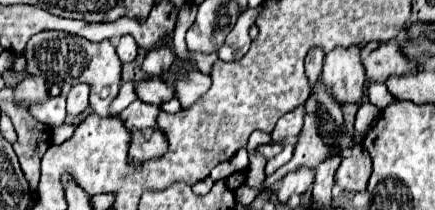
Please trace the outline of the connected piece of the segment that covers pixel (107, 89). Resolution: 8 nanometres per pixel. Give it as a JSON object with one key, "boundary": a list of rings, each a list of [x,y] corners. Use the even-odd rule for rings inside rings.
{"boundary":[[[45,30],[45,32],[39,32],[29,38],[23,54],[27,60],[25,72],[29,76],[41,76],[45,82],[59,84],[59,86],[63,86],[63,84],[75,86],[75,84],[87,82],[91,86],[91,94],[93,94],[93,100],[89,100],[91,110],[95,114],[99,114],[101,118],[103,116],[109,118],[107,108],[113,102],[113,98],[117,96],[119,84],[121,84],[121,62],[109,40],[93,44],[93,42],[73,36],[73,34]]]}

